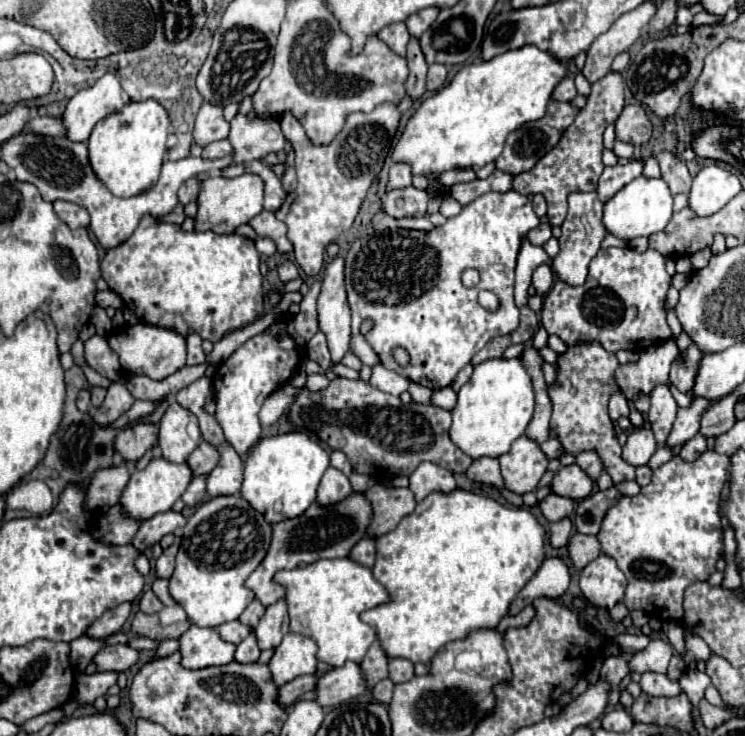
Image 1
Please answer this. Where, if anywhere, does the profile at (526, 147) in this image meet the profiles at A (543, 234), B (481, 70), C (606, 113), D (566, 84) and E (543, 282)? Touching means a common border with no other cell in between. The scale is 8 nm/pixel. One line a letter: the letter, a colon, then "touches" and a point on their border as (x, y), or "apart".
A: apart
B: touches (520, 126)
C: touches (552, 148)
D: touches (560, 100)
E: apart

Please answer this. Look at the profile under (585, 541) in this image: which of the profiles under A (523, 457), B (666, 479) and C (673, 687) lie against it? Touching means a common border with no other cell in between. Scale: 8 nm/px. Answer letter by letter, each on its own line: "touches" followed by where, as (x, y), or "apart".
A: apart
B: touches (599, 544)
C: apart

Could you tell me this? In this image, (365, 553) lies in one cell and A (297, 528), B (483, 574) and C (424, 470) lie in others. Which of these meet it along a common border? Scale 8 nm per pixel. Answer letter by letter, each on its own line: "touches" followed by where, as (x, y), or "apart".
A: touches (355, 544)
B: touches (375, 555)
C: apart

